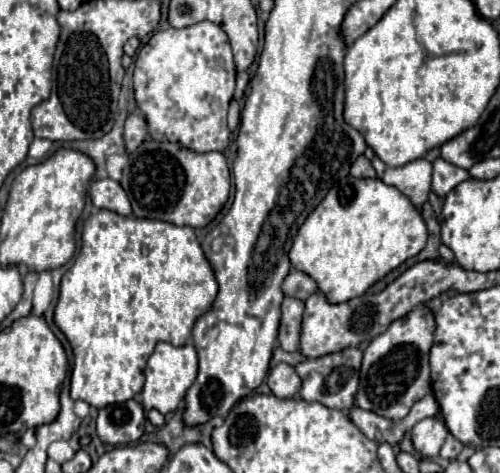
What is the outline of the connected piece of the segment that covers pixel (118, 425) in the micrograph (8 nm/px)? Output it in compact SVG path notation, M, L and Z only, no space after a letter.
M126 400L122 404L102 408L96 422L100 440L110 446L120 446L140 440L144 434L146 414L136 400Z

